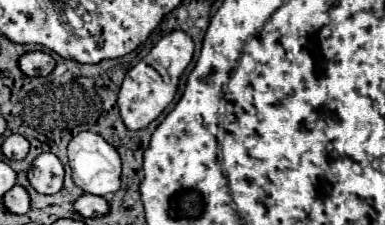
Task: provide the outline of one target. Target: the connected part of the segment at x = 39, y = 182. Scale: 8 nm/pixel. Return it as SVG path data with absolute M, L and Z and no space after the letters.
M40 154L34 158L26 176L36 192L56 194L64 182L64 166L54 154Z

